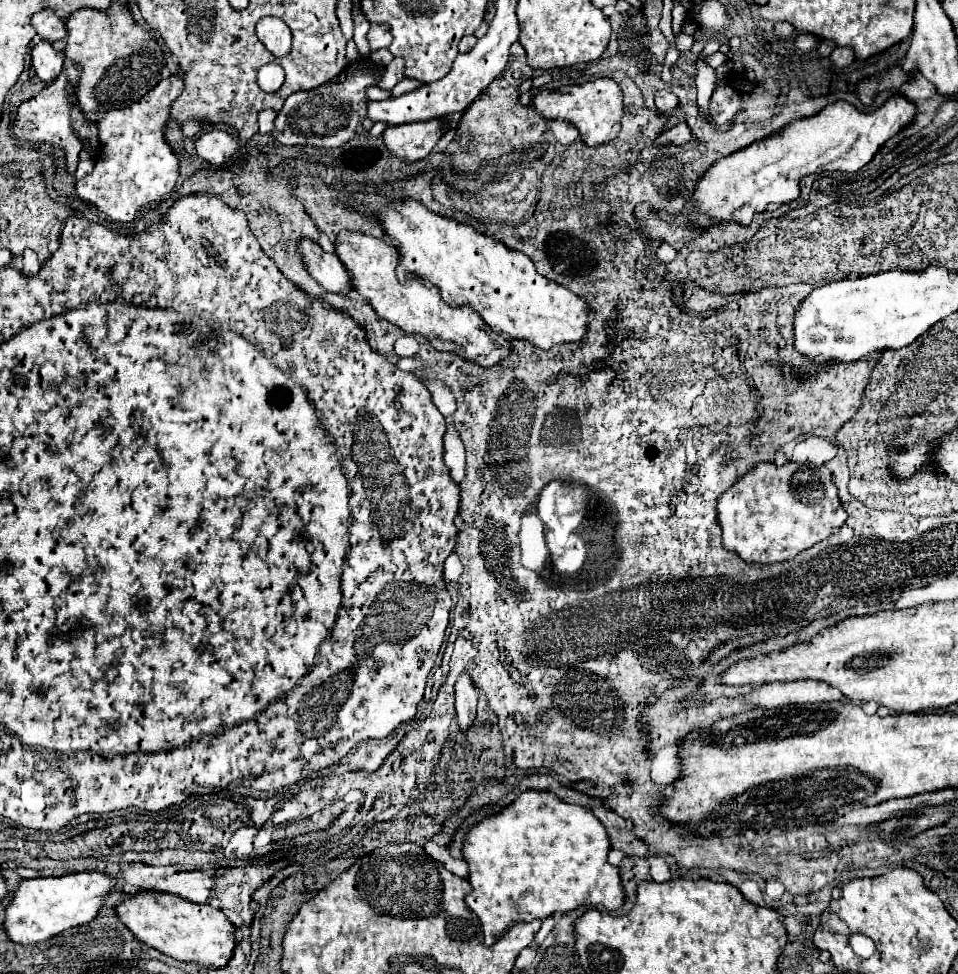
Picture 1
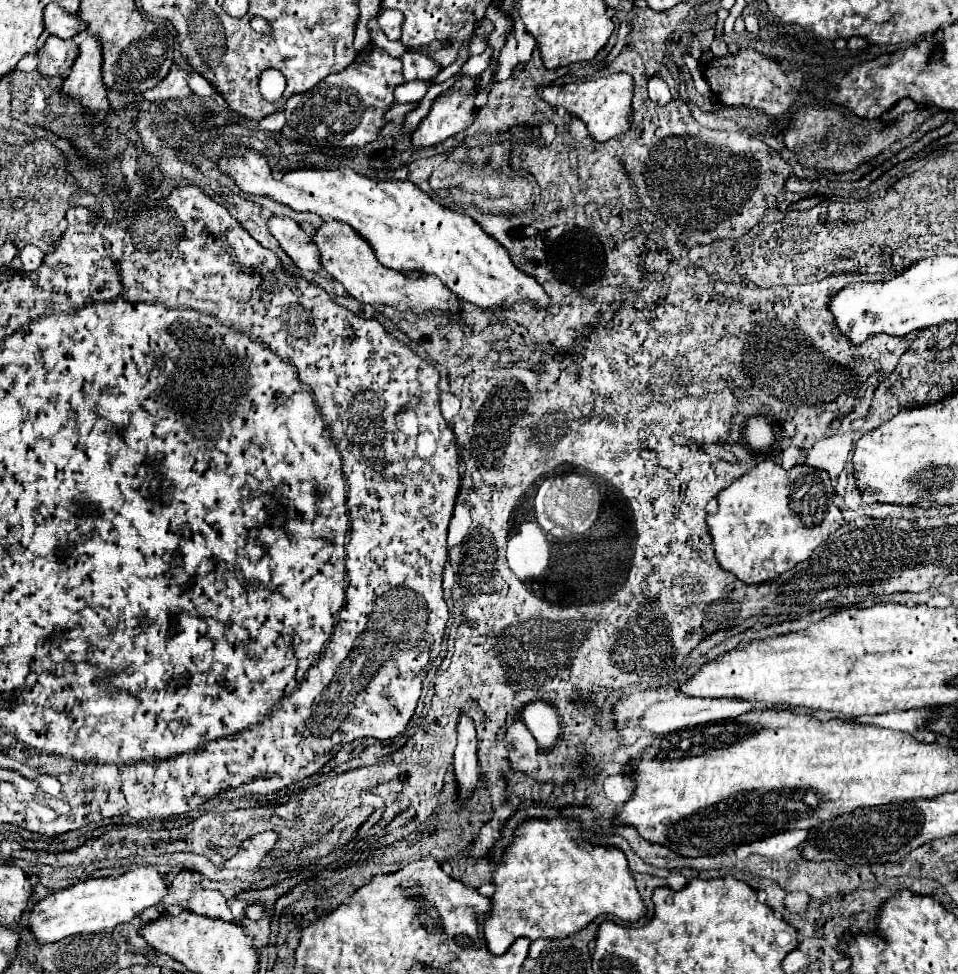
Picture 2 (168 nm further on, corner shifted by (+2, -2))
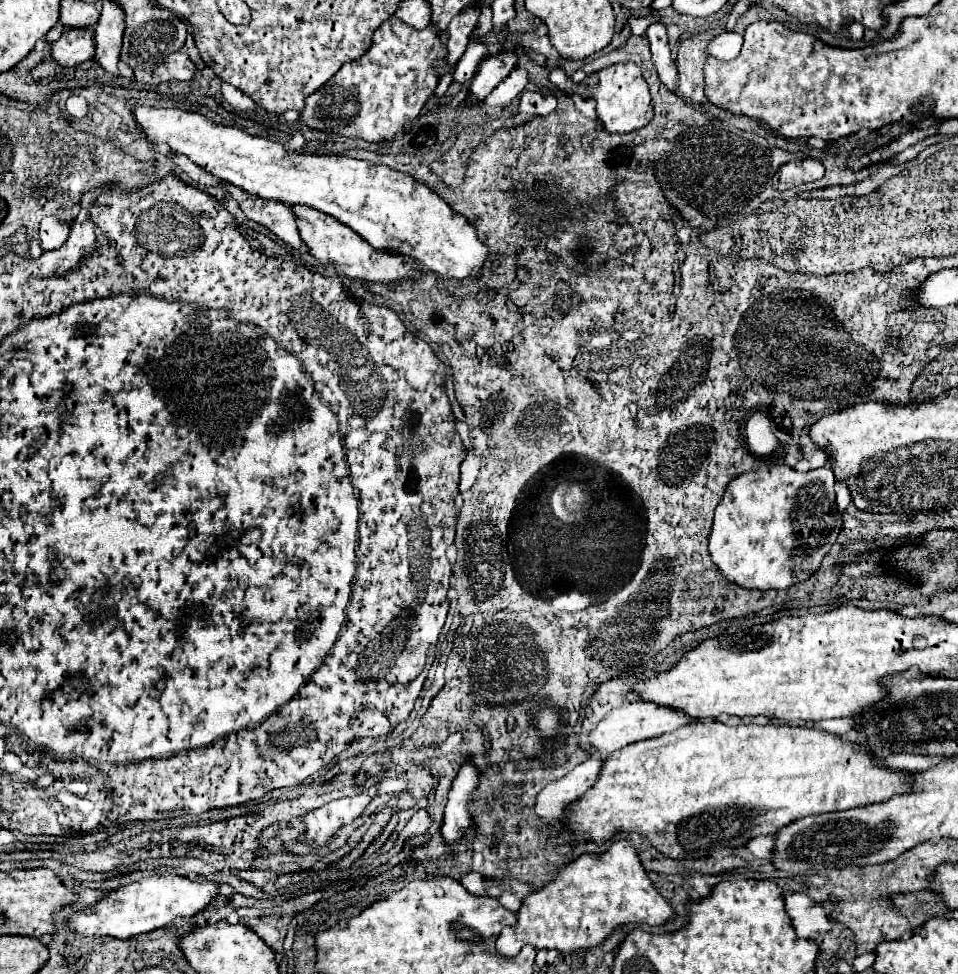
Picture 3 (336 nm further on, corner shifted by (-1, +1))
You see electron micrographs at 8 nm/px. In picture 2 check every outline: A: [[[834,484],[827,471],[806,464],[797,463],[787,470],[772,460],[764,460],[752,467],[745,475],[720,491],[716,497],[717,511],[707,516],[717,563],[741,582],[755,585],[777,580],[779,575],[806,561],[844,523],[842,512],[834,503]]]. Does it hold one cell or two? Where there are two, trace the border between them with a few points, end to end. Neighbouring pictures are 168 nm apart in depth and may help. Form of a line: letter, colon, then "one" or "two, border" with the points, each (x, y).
A: one

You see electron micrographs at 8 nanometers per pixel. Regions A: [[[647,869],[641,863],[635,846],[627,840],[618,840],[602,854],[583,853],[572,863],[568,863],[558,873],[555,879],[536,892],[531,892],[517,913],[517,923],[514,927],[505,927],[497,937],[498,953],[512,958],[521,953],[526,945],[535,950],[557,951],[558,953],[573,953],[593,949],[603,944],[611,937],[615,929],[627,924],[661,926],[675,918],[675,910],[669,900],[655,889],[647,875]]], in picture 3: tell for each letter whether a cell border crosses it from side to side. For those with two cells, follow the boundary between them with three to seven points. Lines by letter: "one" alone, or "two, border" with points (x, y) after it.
A: one

